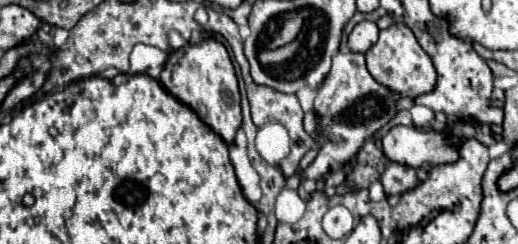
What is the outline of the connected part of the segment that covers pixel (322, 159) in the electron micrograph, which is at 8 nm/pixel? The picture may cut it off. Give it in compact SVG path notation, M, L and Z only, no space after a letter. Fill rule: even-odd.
M338 52L332 58L330 74L326 76L324 84L316 92L312 112L320 118L318 136L316 136L318 156L306 170L302 170L302 178L322 180L322 178L328 178L330 172L338 172L348 162L352 162L360 152L360 148L366 144L366 140L374 138L374 134L398 114L400 98L402 96L398 92L394 92L392 88L386 88L384 84L378 84L370 76L364 54Z

